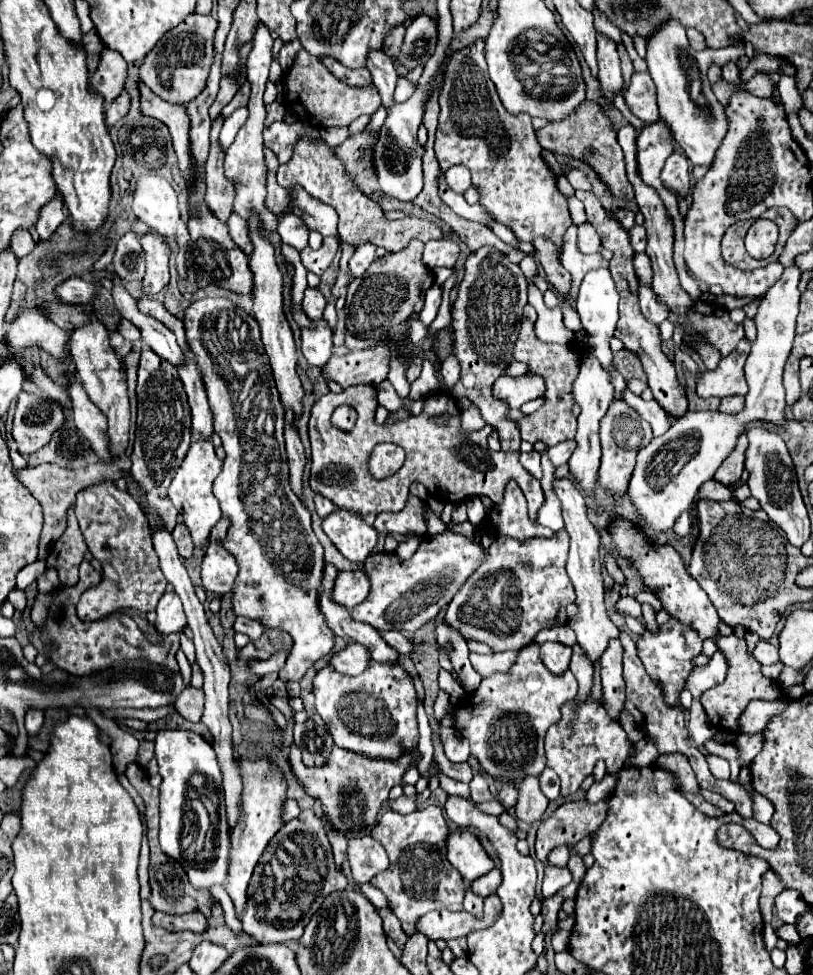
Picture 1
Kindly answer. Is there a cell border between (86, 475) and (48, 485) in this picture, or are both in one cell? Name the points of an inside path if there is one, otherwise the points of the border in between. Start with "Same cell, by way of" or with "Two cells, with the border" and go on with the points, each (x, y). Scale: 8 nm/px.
Same cell, by way of (67, 483)

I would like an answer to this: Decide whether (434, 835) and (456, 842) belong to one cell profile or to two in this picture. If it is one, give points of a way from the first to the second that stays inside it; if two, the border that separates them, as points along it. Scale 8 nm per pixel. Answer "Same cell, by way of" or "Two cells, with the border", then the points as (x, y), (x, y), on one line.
Two cells, with the border (451, 829), (445, 841), (447, 861), (468, 882)

